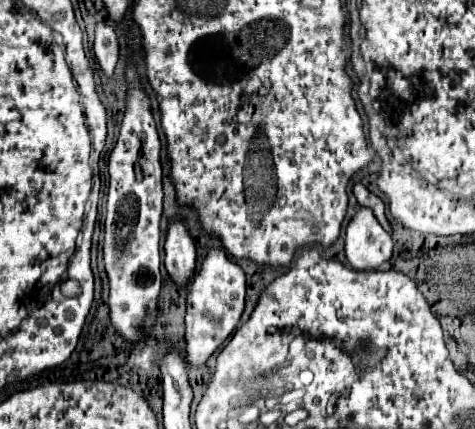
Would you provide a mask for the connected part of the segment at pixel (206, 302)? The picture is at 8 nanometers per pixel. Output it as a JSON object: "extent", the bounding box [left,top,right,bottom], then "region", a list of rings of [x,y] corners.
{"extent":[186,251,246,367],"region":[[[210,251],[204,259],[200,271],[196,271],[190,283],[188,311],[186,311],[186,363],[192,367],[202,367],[208,357],[228,339],[228,335],[238,325],[244,311],[246,277],[244,271],[232,263],[224,251]]]}

